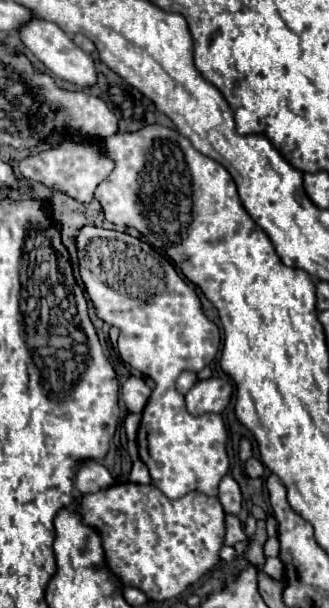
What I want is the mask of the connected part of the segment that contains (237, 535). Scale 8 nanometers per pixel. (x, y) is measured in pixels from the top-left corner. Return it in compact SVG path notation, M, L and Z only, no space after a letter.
M235 514L225 516L225 526L227 526L227 532L225 532L225 544L227 546L233 546L237 542L247 540L247 536L245 536L245 532L241 528L241 522L239 522L239 518Z

